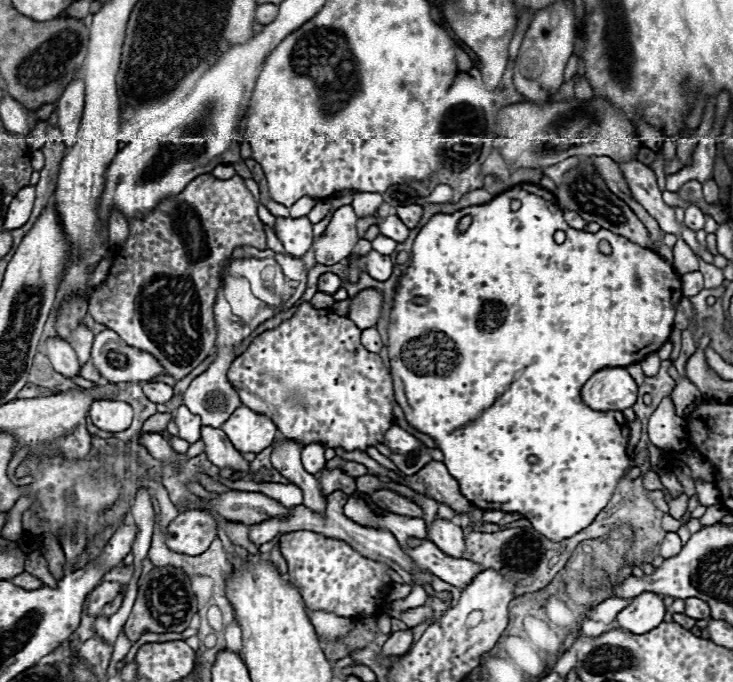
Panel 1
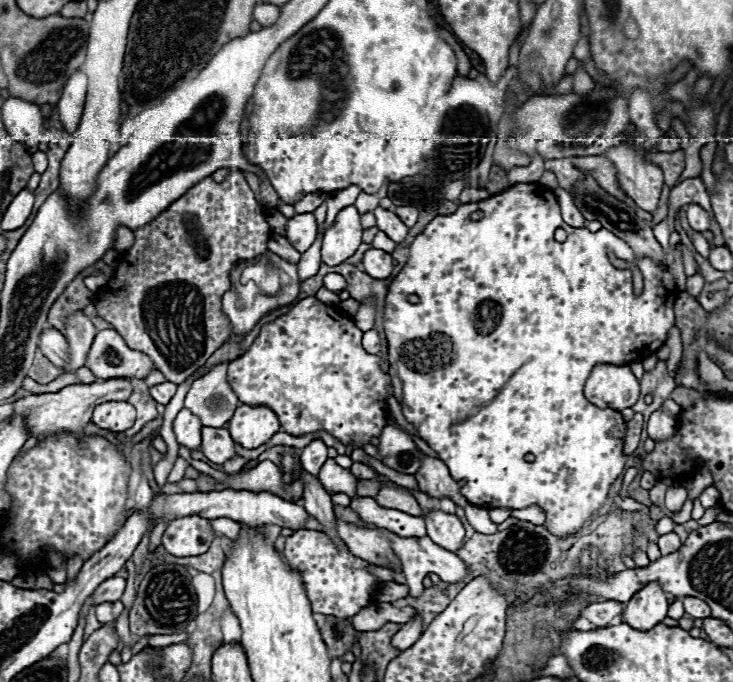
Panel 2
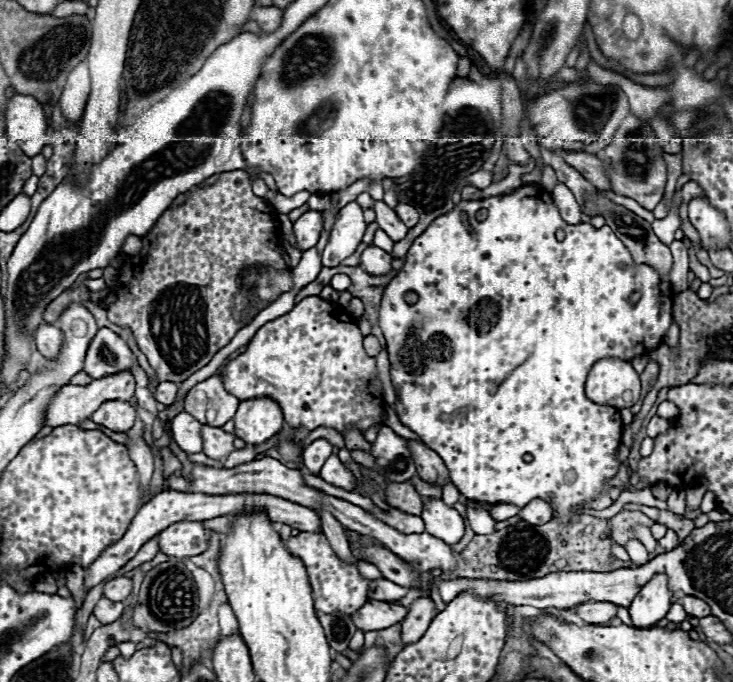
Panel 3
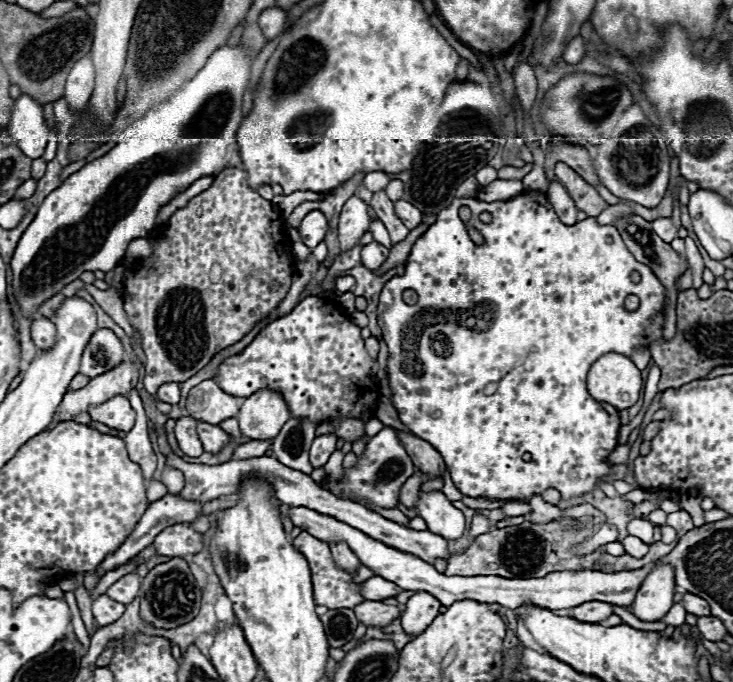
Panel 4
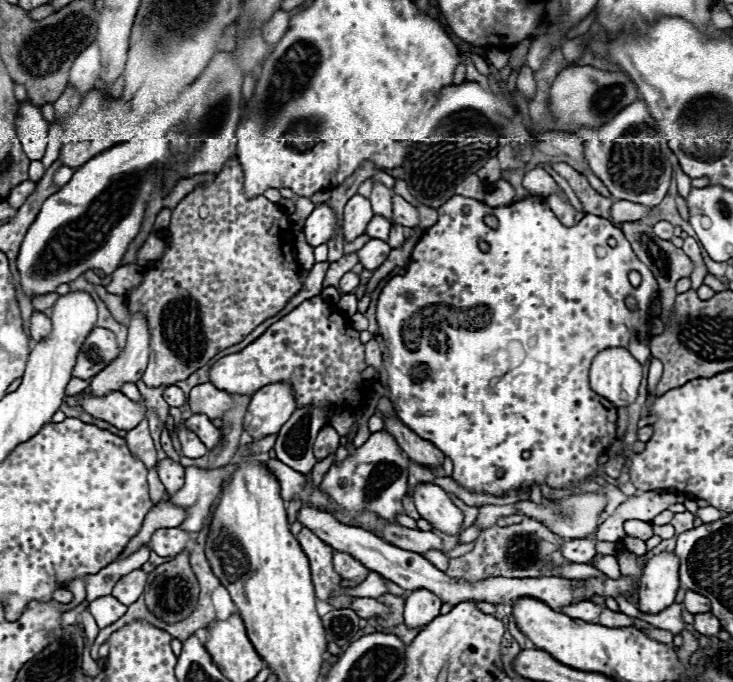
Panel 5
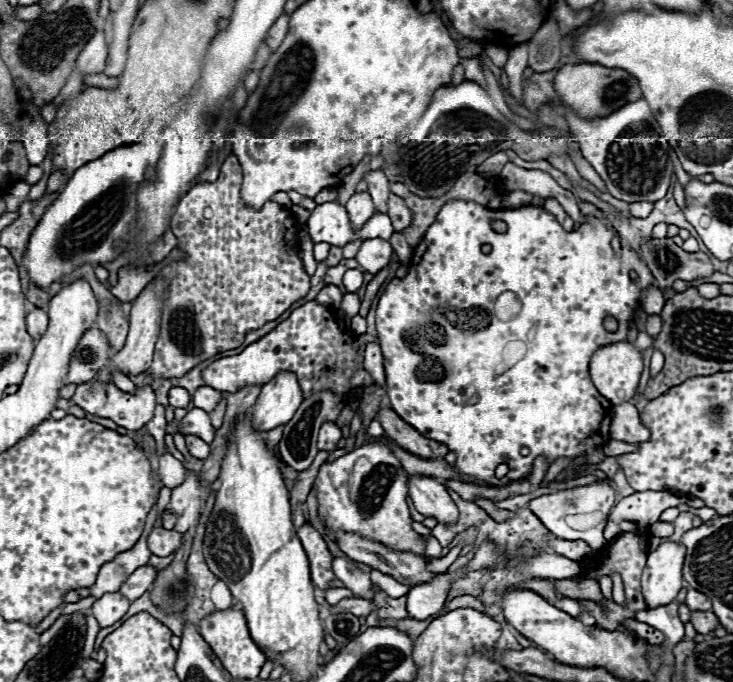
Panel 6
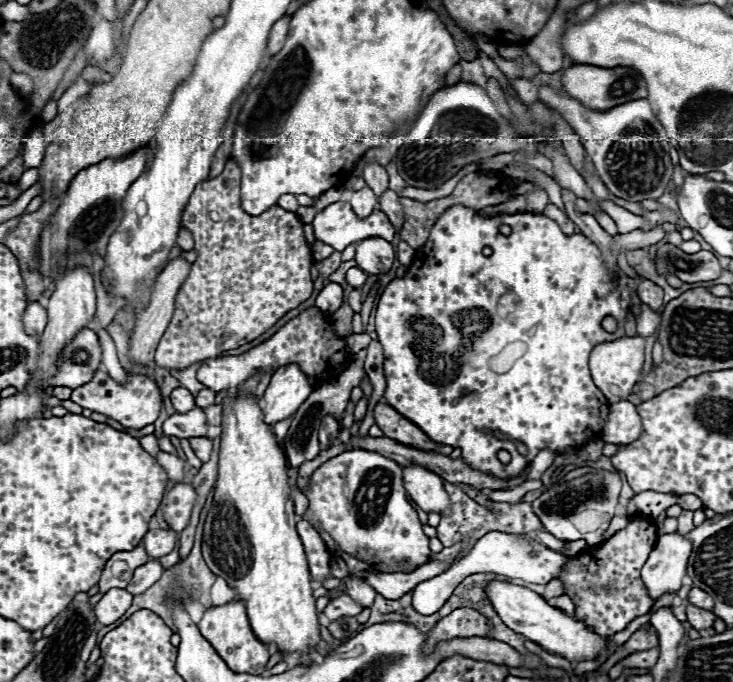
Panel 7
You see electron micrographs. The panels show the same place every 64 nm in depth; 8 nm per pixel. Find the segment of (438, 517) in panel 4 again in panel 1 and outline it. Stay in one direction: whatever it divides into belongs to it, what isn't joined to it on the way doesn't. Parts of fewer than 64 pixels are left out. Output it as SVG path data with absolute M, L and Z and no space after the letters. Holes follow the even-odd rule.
M434 518L430 524L430 540L448 556L462 558L464 554L464 532L452 520Z

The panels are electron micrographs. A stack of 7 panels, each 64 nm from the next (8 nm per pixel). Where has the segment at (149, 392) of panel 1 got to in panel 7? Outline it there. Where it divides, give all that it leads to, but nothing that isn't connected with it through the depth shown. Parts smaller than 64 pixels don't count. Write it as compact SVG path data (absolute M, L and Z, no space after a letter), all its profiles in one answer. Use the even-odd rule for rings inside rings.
M176 388L170 394L170 400L172 400L172 404L174 404L174 408L176 408L178 414L184 414L184 412L190 412L192 408L196 408L194 396L186 388Z

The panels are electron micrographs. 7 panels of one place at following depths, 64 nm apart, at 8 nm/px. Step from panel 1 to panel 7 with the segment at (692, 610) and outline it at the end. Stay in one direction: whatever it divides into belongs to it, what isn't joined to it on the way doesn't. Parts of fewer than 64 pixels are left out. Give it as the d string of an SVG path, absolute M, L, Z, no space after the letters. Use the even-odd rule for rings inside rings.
M692 588L690 594L688 594L688 602L698 606L698 608L704 608L704 610L712 610L714 608L714 600L712 596L708 596L704 590L700 588Z

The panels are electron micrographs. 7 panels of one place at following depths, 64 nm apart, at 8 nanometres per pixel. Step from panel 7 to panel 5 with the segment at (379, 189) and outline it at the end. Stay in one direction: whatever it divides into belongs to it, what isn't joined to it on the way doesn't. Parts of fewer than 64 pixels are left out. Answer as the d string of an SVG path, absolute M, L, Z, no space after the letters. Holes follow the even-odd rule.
M372 182L370 202L372 202L374 214L380 214L388 220L392 218L392 190L386 188L382 182Z

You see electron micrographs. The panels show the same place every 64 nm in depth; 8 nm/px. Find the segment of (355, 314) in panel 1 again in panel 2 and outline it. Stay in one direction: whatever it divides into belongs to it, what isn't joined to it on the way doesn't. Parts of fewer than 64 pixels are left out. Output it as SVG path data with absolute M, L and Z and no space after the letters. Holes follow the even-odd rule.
M362 302L360 308L358 308L358 314L354 316L354 322L356 322L356 326L358 326L362 332L372 330L372 326L374 326L374 304Z

